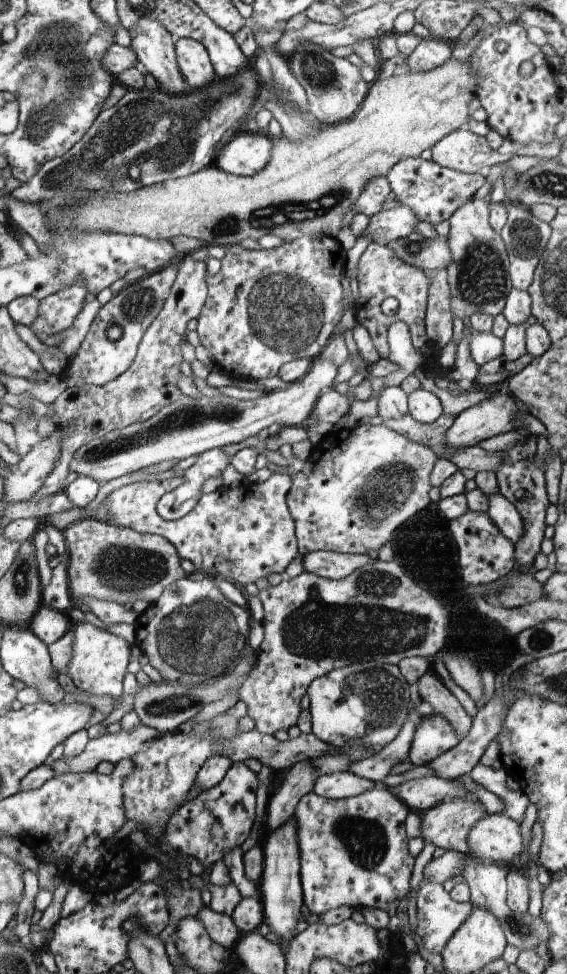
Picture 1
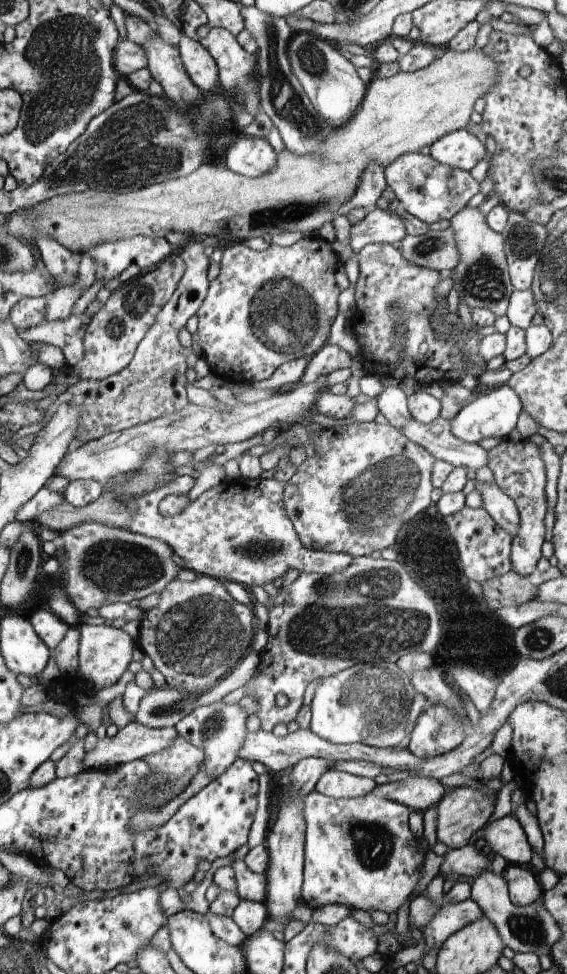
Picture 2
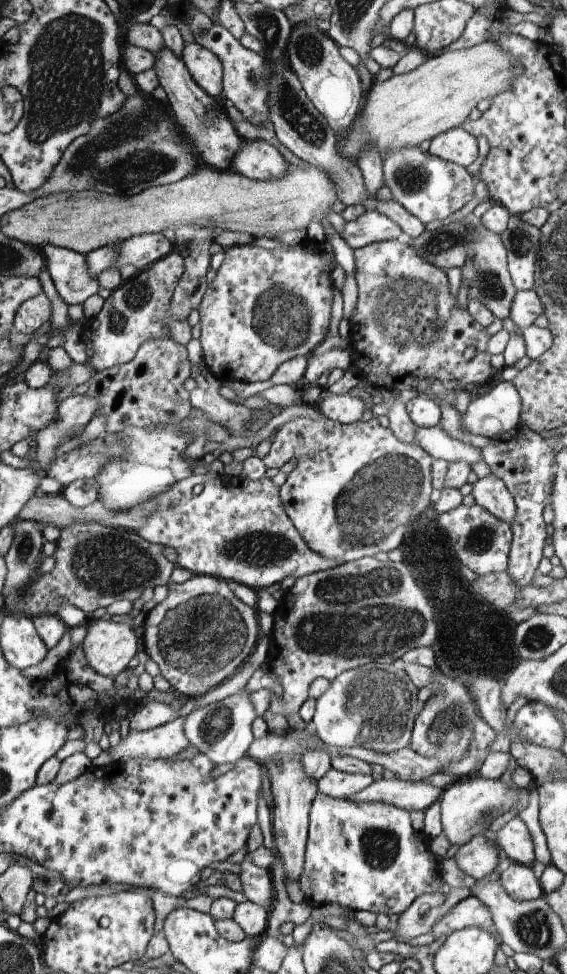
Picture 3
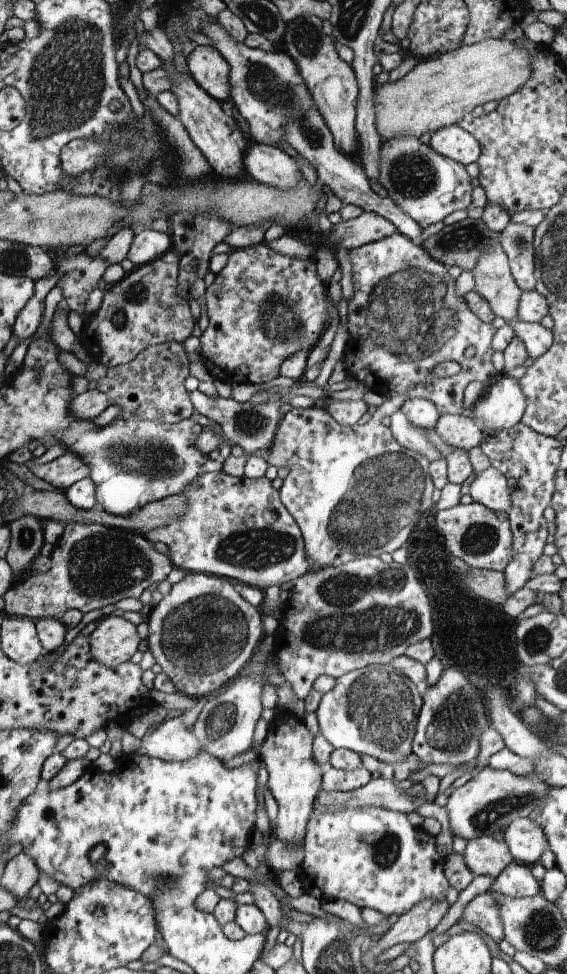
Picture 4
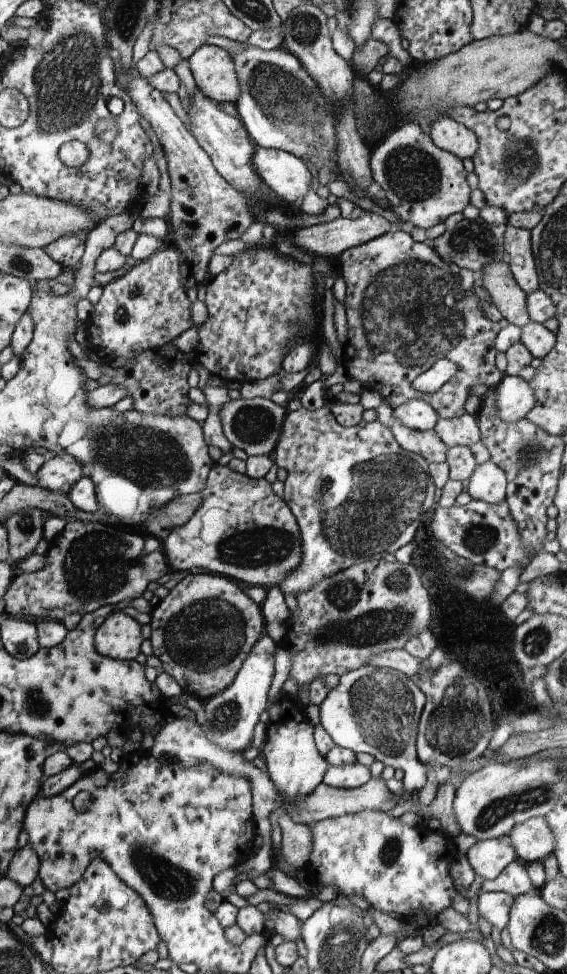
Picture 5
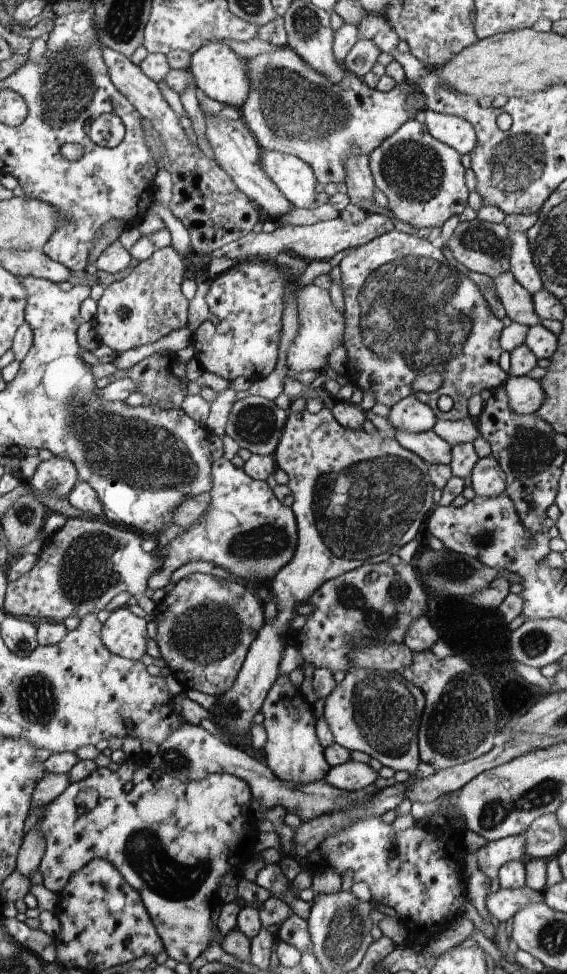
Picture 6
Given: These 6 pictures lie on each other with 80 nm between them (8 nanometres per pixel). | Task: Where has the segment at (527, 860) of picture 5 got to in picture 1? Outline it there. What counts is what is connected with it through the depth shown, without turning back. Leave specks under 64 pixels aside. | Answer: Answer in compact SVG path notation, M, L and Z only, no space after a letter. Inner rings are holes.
M504 812L484 816L472 824L466 846L476 861L487 864L504 862L506 865L520 857L524 848L520 826L504 816Z

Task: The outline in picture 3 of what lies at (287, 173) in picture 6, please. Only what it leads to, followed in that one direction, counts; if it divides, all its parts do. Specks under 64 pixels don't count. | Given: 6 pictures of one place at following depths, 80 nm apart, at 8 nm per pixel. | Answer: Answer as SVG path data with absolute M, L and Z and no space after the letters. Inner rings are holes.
M248 140L232 158L231 169L248 179L264 181L284 176L288 163L272 144Z

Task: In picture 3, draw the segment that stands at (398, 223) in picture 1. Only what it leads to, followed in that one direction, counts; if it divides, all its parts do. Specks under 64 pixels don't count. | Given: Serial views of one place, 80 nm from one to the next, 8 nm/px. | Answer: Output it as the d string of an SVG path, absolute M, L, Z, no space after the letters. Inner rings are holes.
M367 210L360 218L346 221L341 237L356 250L374 242L402 239L403 233L402 228L386 214Z

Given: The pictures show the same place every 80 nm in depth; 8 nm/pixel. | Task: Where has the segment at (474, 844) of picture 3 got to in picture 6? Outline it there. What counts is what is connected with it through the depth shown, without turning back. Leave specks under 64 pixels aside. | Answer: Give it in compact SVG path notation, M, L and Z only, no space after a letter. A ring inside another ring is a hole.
M521 835L488 841L476 850L476 864L490 882L498 880L498 870L508 862L525 859L524 838Z

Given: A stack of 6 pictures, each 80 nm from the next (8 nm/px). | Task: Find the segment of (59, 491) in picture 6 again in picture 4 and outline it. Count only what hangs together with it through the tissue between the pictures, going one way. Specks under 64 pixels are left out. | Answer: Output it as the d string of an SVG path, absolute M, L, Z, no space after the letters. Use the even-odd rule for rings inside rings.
M68 449L65 454L47 464L35 464L33 460L30 460L24 465L32 475L52 484L55 489L62 492L65 492L72 484L90 477L91 471L90 466L72 449Z

